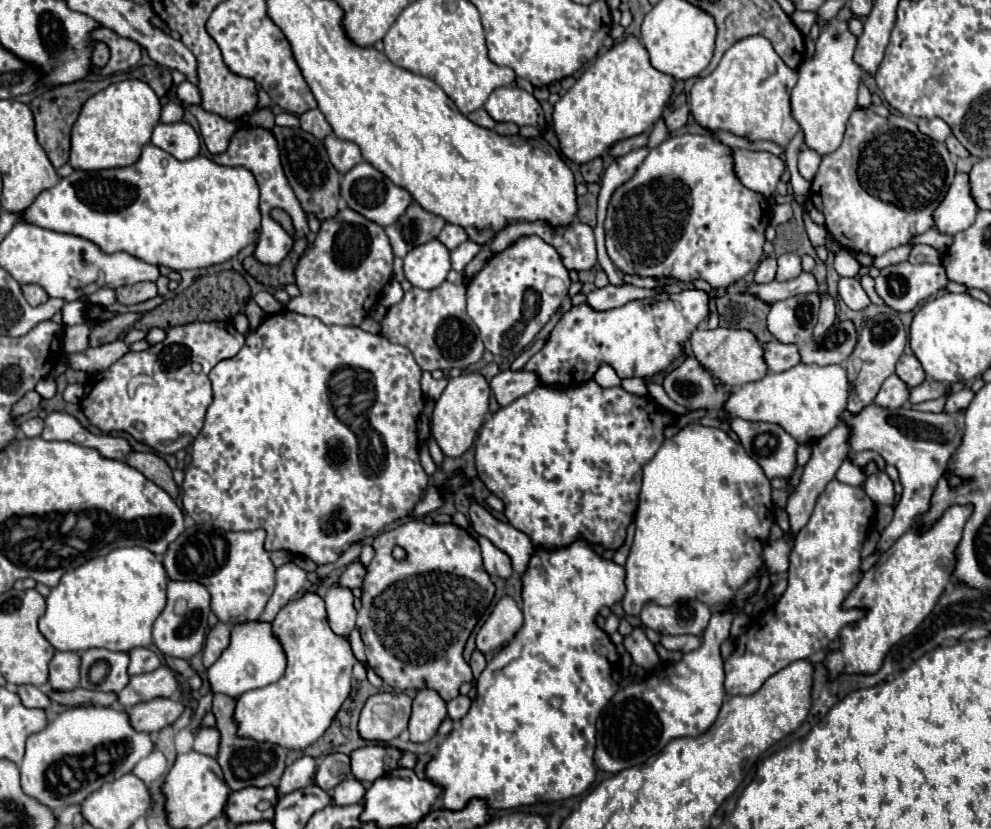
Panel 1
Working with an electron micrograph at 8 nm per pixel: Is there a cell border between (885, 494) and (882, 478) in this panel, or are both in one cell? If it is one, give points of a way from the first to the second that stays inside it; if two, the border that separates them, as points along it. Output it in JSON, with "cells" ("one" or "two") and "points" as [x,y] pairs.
{"cells":"one","points":[[882,486]]}

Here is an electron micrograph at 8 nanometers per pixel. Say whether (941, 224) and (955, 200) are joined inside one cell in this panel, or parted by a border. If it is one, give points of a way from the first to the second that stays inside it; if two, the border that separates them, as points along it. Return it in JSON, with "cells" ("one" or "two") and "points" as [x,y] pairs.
{"cells":"one","points":[[951,212]]}

